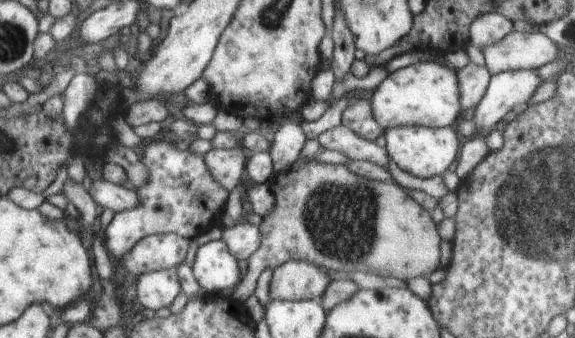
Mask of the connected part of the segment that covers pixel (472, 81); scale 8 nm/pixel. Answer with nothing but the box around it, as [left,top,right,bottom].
[457,63,491,110]

